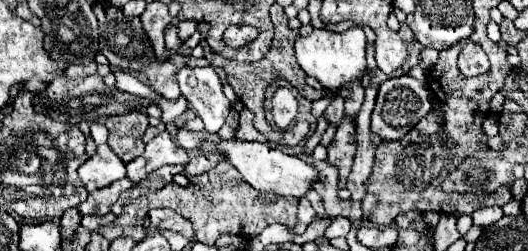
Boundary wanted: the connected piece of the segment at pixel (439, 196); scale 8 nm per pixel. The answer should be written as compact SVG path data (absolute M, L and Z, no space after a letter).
M479 30L473 32L473 42L477 42L489 56L489 62L491 62L489 72L481 76L473 76L473 78L463 76L457 68L457 56L463 48L463 42L459 42L453 48L441 50L439 62L427 74L429 88L433 90L435 98L439 98L441 102L445 122L437 124L433 116L427 116L417 126L413 126L413 130L405 138L397 142L385 140L377 148L377 158L373 166L373 182L367 182L366 185L367 191L379 198L375 210L369 216L369 220L372 219L375 224L389 226L395 222L399 212L407 212L407 210L417 210L417 212L433 210L439 214L459 216L459 214L473 214L473 210L481 206L503 206L505 202L511 200L507 186L499 186L497 192L485 194L485 196L443 192L441 188L443 180L457 164L461 164L463 159L474 154L476 150L488 147L487 136L481 130L481 122L487 116L489 100L503 86L503 80L507 72L511 70L511 66L505 60L507 52L501 50L495 42L491 42L487 38L487 32L479 32Z

